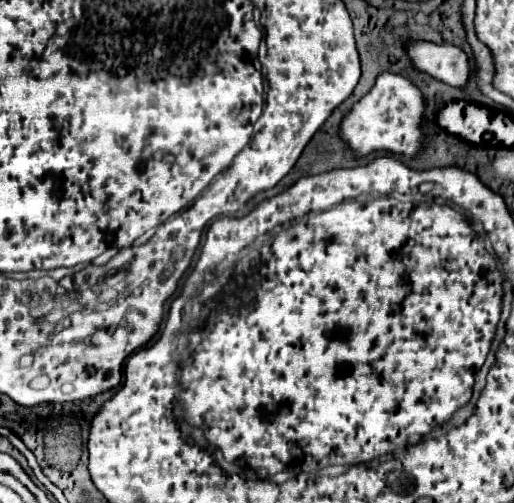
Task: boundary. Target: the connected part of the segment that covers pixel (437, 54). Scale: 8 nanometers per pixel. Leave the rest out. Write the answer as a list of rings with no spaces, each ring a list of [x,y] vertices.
[[[418,41],[408,47],[408,55],[420,71],[452,87],[464,89],[468,85],[472,67],[468,55],[460,47],[454,47],[450,43],[436,45],[430,41]]]

